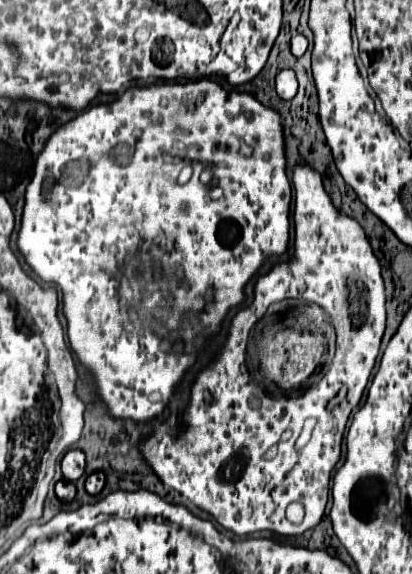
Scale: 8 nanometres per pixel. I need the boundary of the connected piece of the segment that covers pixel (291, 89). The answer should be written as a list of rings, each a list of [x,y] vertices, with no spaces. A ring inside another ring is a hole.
[[[282,69],[276,75],[276,91],[284,101],[290,101],[298,91],[298,79],[292,69]]]

